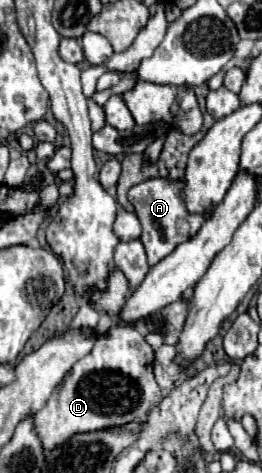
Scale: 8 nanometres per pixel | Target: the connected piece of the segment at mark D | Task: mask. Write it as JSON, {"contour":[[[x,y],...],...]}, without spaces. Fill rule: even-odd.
{"contour":[[[110,328],[106,336],[96,340],[92,352],[74,364],[74,368],[56,386],[46,406],[36,414],[34,422],[42,446],[52,450],[80,432],[96,432],[146,420],[148,412],[162,400],[152,364],[154,350],[140,328]]]}

